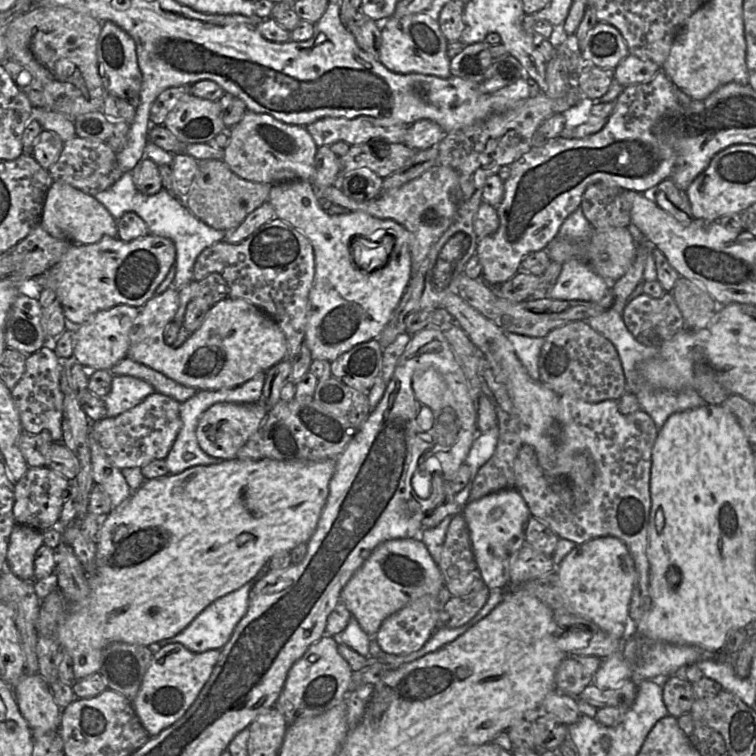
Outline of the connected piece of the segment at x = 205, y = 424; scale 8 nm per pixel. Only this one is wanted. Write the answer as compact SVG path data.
M219 402L208 408L200 417L196 437L201 449L211 457L232 460L238 451L257 432L268 415L263 403L228 403Z

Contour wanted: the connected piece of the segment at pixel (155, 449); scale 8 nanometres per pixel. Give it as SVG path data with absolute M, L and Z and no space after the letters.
M155 392L116 417L105 417L93 422L90 437L100 445L107 459L118 469L141 468L152 460L167 457L182 425L180 404L169 396Z

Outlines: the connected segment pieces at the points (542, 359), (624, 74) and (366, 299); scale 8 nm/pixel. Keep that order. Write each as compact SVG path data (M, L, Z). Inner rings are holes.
M574 321L551 330L545 337L539 357L540 381L561 396L565 392L575 394L589 403L618 400L626 392L626 379L621 360L613 344L593 330L585 321Z
M629 54L614 68L614 80L623 87L650 81L662 68L650 60Z
M306 180L273 184L268 197L276 217L302 232L313 246L315 274L309 292L304 343L311 352L312 360L332 362L356 345L377 339L389 322L412 277L410 234L404 226L394 220L379 219L363 211L330 215L320 207L318 200L312 181ZM358 235L371 240L376 239L375 242L381 247L378 247L376 252L366 251L366 257L361 258L362 252L370 248L372 243L357 245L357 240L353 238Z

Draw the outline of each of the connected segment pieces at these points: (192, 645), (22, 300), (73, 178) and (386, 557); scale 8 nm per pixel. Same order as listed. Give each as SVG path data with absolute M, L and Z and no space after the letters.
M267 562L252 580L241 588L212 602L183 631L159 643L160 646L168 643L181 643L195 653L201 653L211 649L221 650L231 637L236 625L247 612L251 590L268 571L269 563Z
M23 293L15 298L6 318L5 345L29 356L48 343L41 325L38 300Z
M75 137L64 142L57 161L48 169L53 182L63 182L90 196L110 188L124 174L117 161L117 153L100 141Z
M419 538L394 539L381 543L352 575L341 591L340 602L345 604L361 628L374 637L382 622L417 598L425 594L441 595L445 592L444 579L426 546Z

